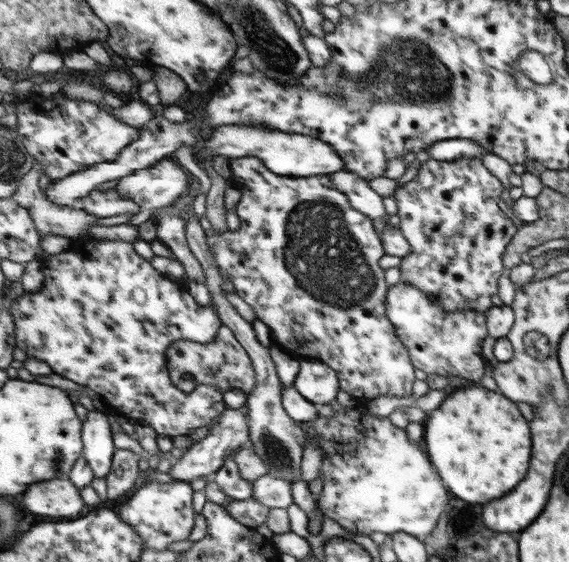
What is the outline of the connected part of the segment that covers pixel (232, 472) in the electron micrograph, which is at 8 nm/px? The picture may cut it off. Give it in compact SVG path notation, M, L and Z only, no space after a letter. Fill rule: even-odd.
M236 448L233 452L226 456L225 464L211 476L211 479L216 482L224 495L231 497L236 501L244 501L250 499L253 491L253 482L244 479L239 472L234 456L239 449Z

